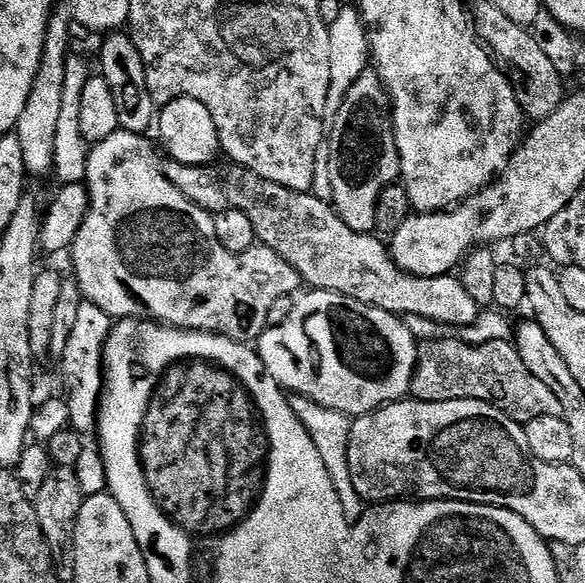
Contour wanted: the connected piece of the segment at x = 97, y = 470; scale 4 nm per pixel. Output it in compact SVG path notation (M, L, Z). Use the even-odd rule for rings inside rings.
M83 301L78 309L77 319L75 321L75 325L73 325L70 338L68 338L66 350L60 358L63 374L62 386L64 388L64 391L62 391L62 397L68 408L68 423L74 431L83 438L80 456L78 456L77 461L73 466L73 470L79 479L80 490L83 497L94 496L97 493L107 491L106 467L104 466L101 448L95 434L97 433L98 406L101 401L101 394L104 390L105 344L110 334L111 327L112 318L107 315L106 312L100 310L100 308L94 303Z

